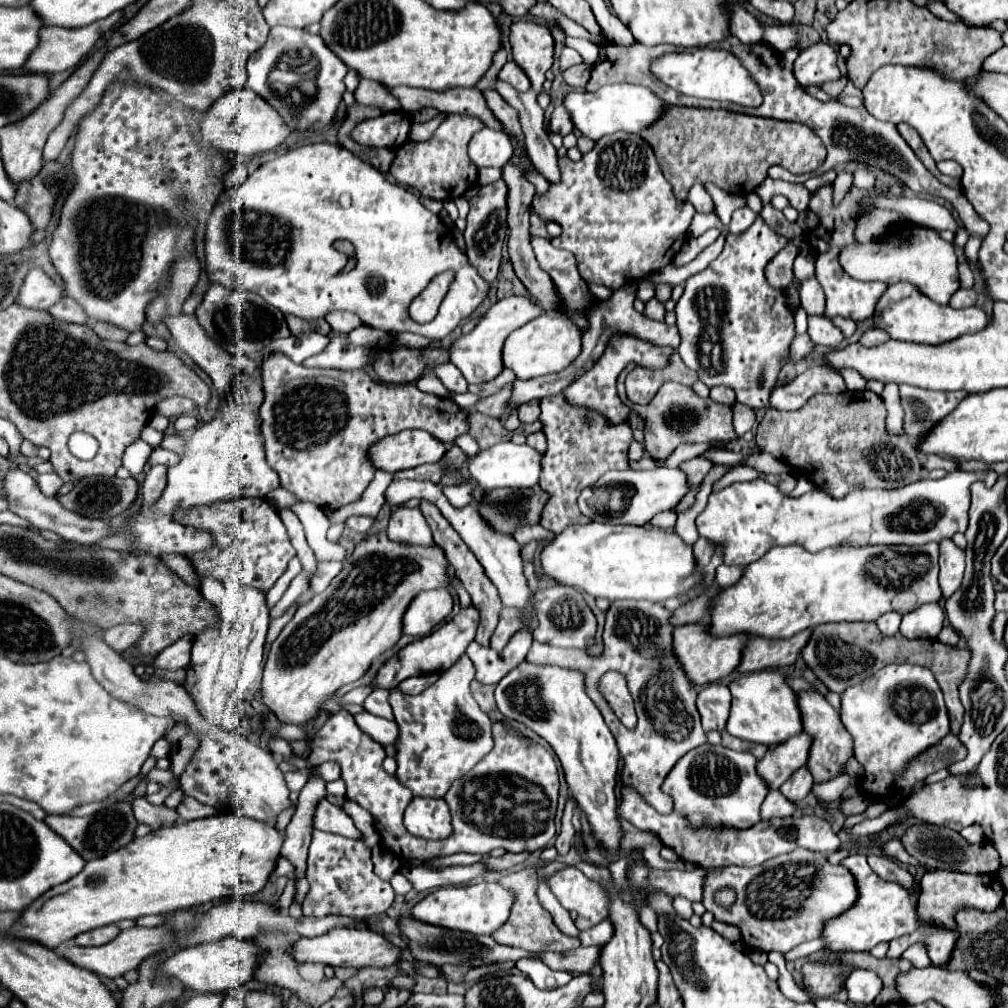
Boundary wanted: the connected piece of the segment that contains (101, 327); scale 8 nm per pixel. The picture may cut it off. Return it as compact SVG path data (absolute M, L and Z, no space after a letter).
M98 322L94 328L92 328L100 338L104 340L114 340L114 342L124 342L128 338L128 332L122 330L122 328L116 328L112 324L104 324L104 322Z

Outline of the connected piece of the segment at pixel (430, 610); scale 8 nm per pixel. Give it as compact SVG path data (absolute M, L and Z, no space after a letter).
M446 588L420 592L404 612L402 632L422 638L452 612L452 596Z

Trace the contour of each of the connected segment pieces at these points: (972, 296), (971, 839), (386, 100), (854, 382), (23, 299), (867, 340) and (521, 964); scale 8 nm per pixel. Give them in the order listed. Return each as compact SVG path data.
M958 290L956 296L952 296L952 306L954 308L966 308L966 306L974 306L978 300L976 290Z
M977 824L964 828L960 834L971 844L982 842L985 839L982 828Z
M360 80L358 88L354 90L354 98L360 104L382 108L382 112L396 112L396 110L400 110L398 100L392 100L392 94L388 90L384 90L384 86L372 84L372 80Z
M845 368L841 370L841 375L844 378L844 382L846 382L846 388L850 392L858 392L858 390L866 388L866 380L857 371Z
M32 268L24 278L16 304L34 310L46 310L52 304L56 304L60 298L62 290L40 268Z
M872 328L872 330L864 332L864 336L860 338L860 342L864 346L880 346L880 344L884 344L888 340L890 340L890 336L884 330L880 330L880 328Z
M524 958L524 960L518 960L516 966L534 982L536 988L540 990L552 990L552 988L558 988L558 986L564 986L572 980L572 976L568 972L548 972L548 966L546 964L540 964L538 960L534 958Z

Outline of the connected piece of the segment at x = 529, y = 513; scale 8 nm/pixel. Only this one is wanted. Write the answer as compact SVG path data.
M536 484L532 488L486 490L476 508L496 532L512 536L520 524L538 524L546 502L548 494Z

